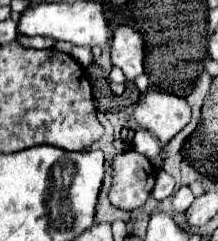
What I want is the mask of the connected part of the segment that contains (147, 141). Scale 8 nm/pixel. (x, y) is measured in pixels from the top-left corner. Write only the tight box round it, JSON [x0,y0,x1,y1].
[132,129,160,163]

